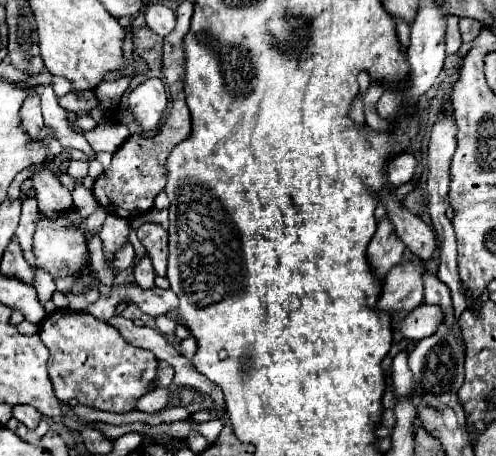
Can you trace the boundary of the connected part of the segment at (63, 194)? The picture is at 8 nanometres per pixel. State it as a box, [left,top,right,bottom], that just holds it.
[29,162,73,216]

